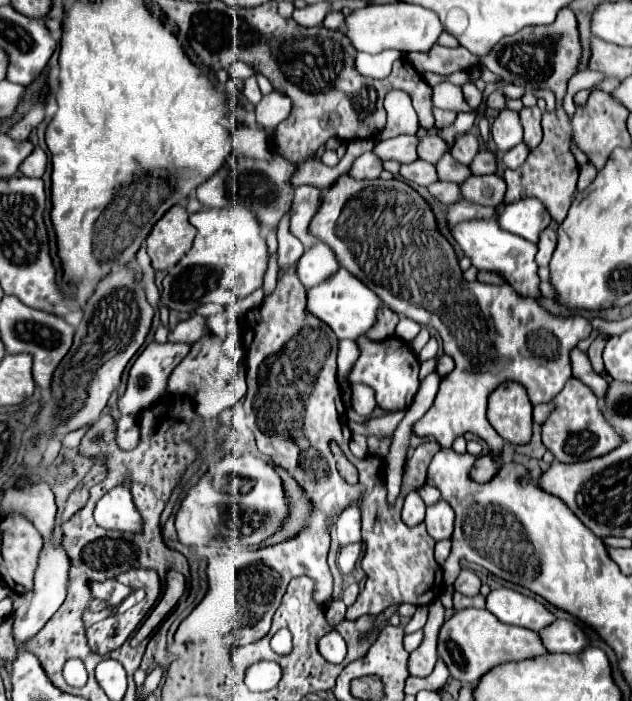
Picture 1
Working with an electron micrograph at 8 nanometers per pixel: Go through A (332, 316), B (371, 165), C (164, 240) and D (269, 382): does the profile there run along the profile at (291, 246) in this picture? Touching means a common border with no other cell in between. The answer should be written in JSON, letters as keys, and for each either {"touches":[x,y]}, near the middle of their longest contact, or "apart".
{"A":"apart","B":"apart","C":"apart","D":{"touches":[285,270]}}

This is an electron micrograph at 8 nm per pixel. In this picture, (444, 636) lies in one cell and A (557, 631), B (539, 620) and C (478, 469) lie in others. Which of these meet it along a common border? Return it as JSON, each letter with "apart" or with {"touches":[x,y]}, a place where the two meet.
{"A":{"touches":[541,642]},"B":{"touches":[510,624]},"C":"apart"}

